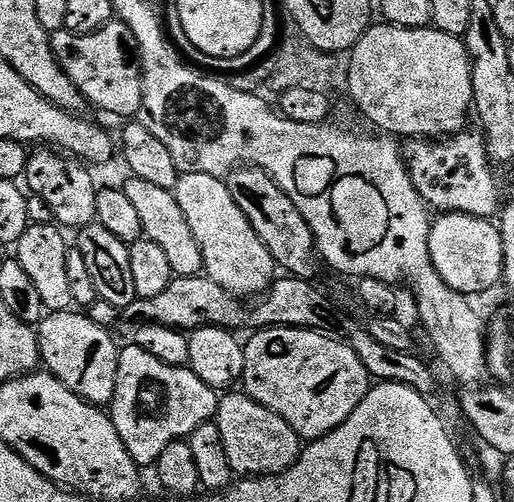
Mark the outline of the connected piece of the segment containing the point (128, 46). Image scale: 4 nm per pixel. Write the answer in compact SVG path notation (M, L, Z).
M114 21L86 35L76 35L66 30L54 31L51 42L63 73L71 77L90 108L98 107L109 115L129 115L125 117L133 117L140 112L143 101L141 61L137 38L127 24Z

